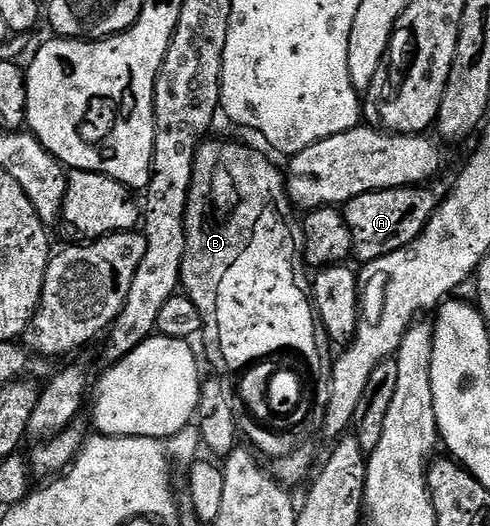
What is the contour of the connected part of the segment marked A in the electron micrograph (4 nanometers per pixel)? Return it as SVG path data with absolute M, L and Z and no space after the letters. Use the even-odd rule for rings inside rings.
M404 185L394 189L367 191L355 199L346 201L343 212L347 225L351 227L353 257L368 263L391 251L407 247L414 239L425 232L427 223L439 208L439 197L421 185Z

